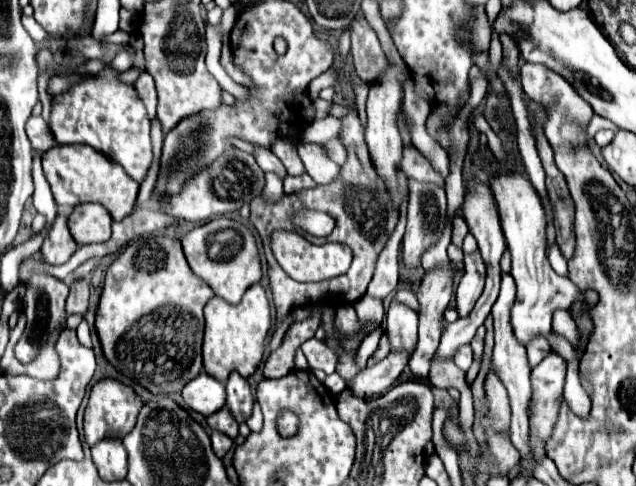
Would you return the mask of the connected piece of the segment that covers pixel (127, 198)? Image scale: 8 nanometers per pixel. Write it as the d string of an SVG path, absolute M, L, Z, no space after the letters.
M56 145L42 155L42 167L58 205L76 207L80 203L100 203L110 211L114 221L124 219L134 209L138 183L124 171L124 167L120 167L120 163L88 145Z

